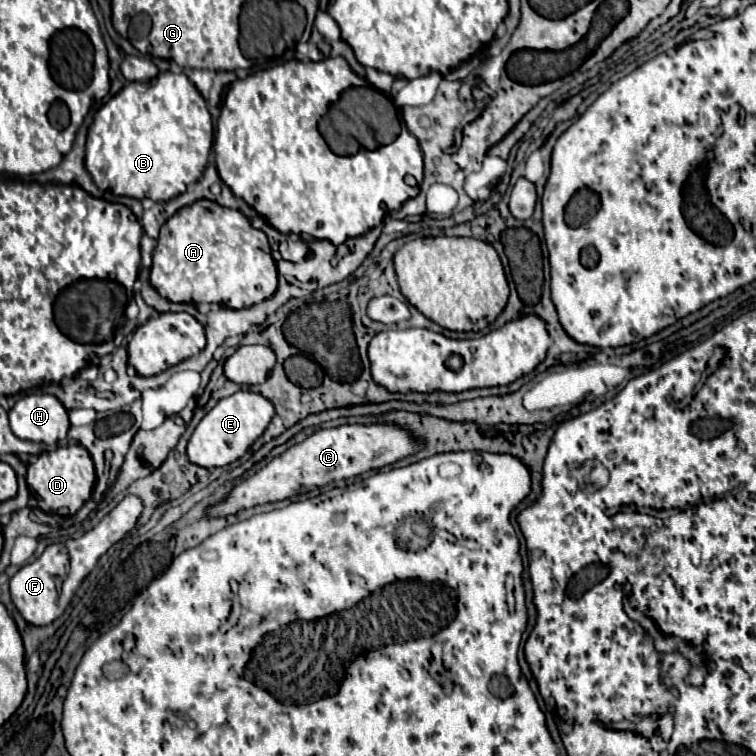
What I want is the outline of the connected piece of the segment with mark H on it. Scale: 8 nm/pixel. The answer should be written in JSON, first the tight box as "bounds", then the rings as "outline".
{"bounds":[10,394,68,446],"outline":[[[28,394],[10,410],[10,428],[22,440],[54,446],[68,434],[68,410],[52,394]]]}

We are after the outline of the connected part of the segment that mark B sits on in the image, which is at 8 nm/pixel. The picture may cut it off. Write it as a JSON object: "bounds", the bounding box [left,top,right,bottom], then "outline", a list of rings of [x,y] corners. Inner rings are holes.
{"bounds":[86,72,213,202],"outline":[[[160,72],[150,82],[128,82],[118,92],[118,96],[114,96],[96,112],[92,128],[88,130],[86,170],[103,192],[114,192],[116,196],[132,196],[138,200],[150,198],[154,202],[170,200],[186,192],[186,188],[202,176],[213,143],[213,120],[196,86],[190,84],[184,74]]]}

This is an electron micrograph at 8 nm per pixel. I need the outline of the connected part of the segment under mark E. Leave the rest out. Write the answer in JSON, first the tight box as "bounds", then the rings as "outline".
{"bounds":[188,390,274,468],"outline":[[[240,390],[228,398],[222,398],[196,426],[188,440],[188,460],[202,468],[228,466],[242,458],[246,450],[262,436],[274,416],[274,406],[260,394]]]}

